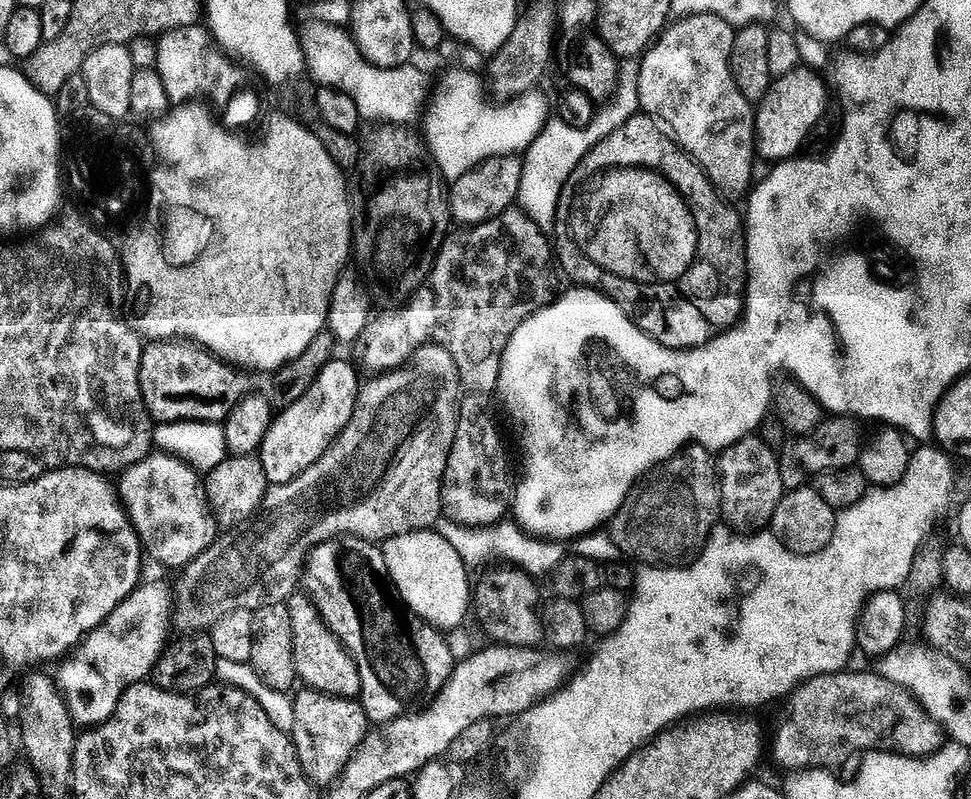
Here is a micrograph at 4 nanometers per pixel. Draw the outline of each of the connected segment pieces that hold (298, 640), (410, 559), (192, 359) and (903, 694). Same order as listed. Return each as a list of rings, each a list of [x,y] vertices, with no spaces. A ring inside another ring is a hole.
[[[294,592],[287,605],[293,620],[293,650],[297,677],[308,683],[305,685],[313,691],[344,699],[359,699],[363,695],[363,686],[357,664],[321,619],[320,610],[315,607],[313,599],[304,592]]]
[[[428,529],[395,536],[383,543],[381,555],[387,567],[387,577],[391,583],[393,580],[399,594],[410,606],[415,617],[427,621],[441,632],[449,632],[448,630],[454,630],[463,624],[470,606],[470,578],[468,576],[470,570],[461,555],[458,554],[458,550],[451,546],[443,533]]]
[[[156,338],[142,354],[139,387],[144,395],[142,402],[152,413],[153,421],[224,422],[236,404],[253,391],[251,382],[243,374],[239,367],[221,360],[195,342]]]
[[[845,670],[842,672],[832,672],[829,676],[816,676],[812,680],[806,680],[803,684],[793,688],[790,695],[787,697],[788,705],[784,708],[784,717],[780,720],[780,725],[776,728],[776,760],[784,768],[792,768],[788,770],[840,770],[844,763],[851,756],[859,757],[861,754],[869,752],[891,752],[899,753],[902,756],[910,756],[917,758],[929,758],[935,755],[938,751],[945,747],[946,735],[943,729],[940,728],[938,722],[934,721],[930,714],[926,712],[923,706],[916,700],[916,697],[911,692],[904,691],[903,688],[890,682],[886,677],[880,675],[879,671],[872,672],[852,672],[853,670]]]

